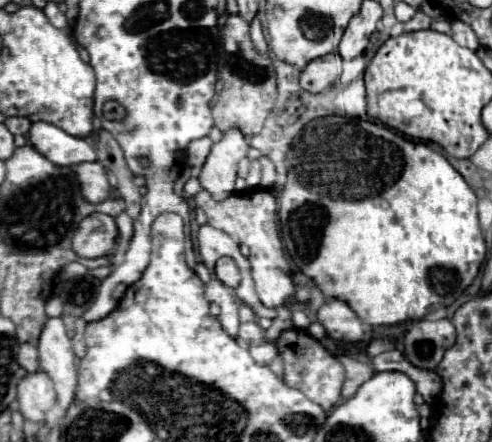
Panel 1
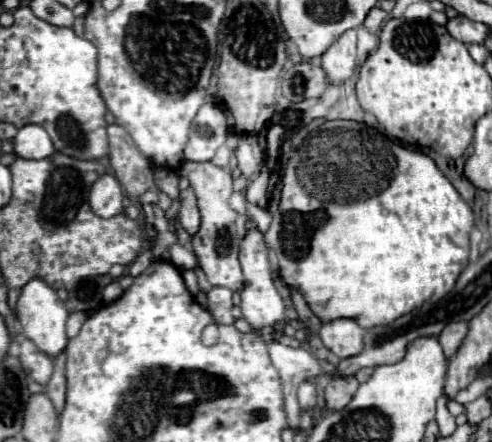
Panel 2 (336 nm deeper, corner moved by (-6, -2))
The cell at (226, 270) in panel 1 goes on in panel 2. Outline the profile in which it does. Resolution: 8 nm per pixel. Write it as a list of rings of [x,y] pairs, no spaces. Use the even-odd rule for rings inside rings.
[[[185,161],[179,169],[179,175],[187,177],[191,183],[191,189],[197,195],[197,207],[201,213],[201,225],[199,231],[193,235],[193,251],[197,255],[199,267],[205,271],[211,285],[221,285],[231,291],[239,291],[245,285],[241,265],[237,261],[239,255],[239,241],[233,241],[231,227],[235,225],[237,213],[229,207],[229,197],[233,193],[233,177],[229,167],[217,167],[213,163],[193,163]]]

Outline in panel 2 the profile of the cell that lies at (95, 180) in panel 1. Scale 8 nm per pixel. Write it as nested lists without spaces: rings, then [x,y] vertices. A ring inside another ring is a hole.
[[[105,173],[101,175],[89,193],[89,205],[99,217],[113,217],[123,211],[123,191],[119,181],[111,175]]]

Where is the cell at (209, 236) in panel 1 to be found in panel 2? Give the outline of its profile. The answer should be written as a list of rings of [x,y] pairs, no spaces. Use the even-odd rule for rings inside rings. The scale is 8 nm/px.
[[[187,187],[179,193],[179,201],[181,201],[181,207],[177,213],[179,223],[189,235],[193,235],[199,229],[199,209],[197,209],[197,199],[195,199],[195,193],[191,191],[191,187]]]

